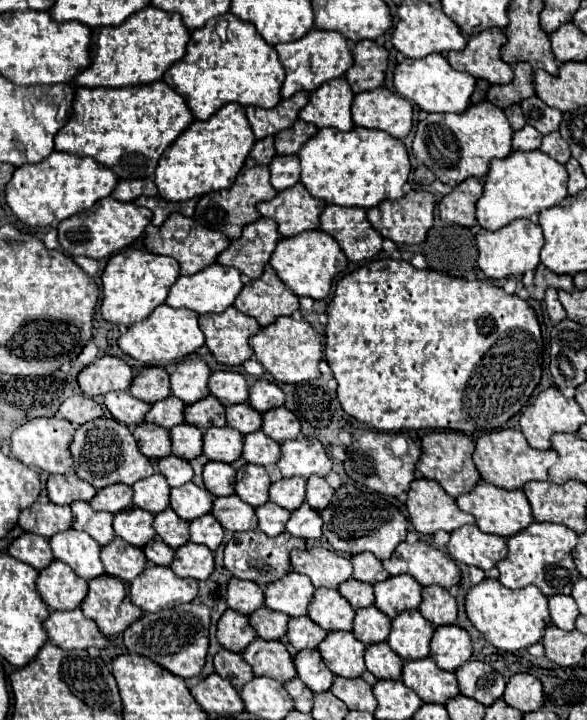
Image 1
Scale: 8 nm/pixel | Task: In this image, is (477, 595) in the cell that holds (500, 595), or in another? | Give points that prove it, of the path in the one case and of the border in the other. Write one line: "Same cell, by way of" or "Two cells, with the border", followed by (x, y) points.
Same cell, by way of (482, 590)

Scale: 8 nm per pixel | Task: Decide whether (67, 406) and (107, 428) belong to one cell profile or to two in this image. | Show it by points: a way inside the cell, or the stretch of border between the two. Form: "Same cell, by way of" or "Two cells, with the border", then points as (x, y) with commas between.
Two cells, with the border (77, 427), (80, 427), (82, 424), (86, 424), (86, 422), (91, 422), (92, 420), (102, 419), (107, 415)

